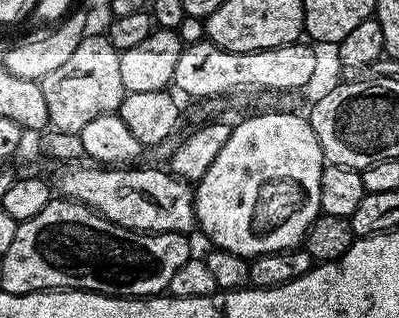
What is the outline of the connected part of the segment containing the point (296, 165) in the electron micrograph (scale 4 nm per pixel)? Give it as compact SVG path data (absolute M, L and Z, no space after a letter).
M273 110L263 115L250 115L238 124L235 122L224 149L220 149L208 173L204 173L202 180L193 188L197 230L202 230L217 250L236 253L249 260L258 255L302 247L312 221L318 219L322 209L320 177L324 160L310 120L305 114L298 115L297 110Z

